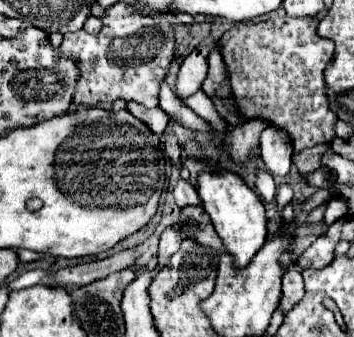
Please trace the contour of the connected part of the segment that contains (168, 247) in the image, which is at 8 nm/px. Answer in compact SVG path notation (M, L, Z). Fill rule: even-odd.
M172 224L170 228L166 228L160 236L160 248L158 248L158 270L168 266L168 260L172 254L176 254L180 250L182 244L182 236L180 232L176 232L176 224Z

